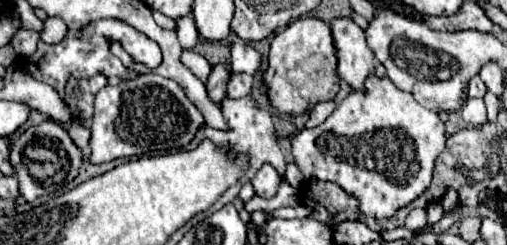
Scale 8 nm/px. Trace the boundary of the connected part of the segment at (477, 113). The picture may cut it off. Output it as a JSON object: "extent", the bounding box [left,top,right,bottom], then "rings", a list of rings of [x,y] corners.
{"extent":[462,99,486,127],"rings":[[[468,99],[464,103],[464,107],[462,107],[462,117],[470,125],[474,125],[474,127],[486,123],[486,107],[484,107],[484,101],[482,99]]]}

